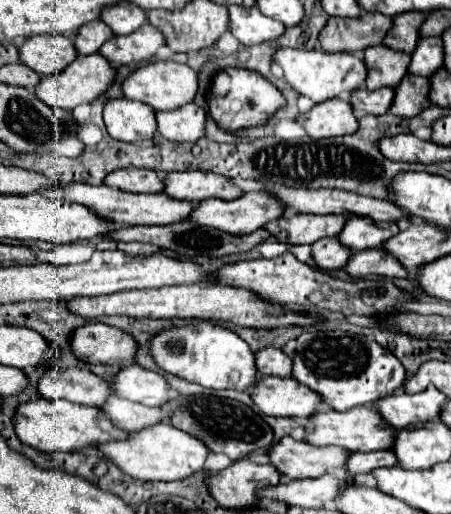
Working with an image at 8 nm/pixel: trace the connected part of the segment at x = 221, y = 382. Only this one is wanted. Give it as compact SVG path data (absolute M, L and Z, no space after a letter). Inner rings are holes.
M210 322L170 328L170 330L156 334L152 340L152 356L156 364L168 374L182 376L188 382L196 382L212 390L232 388L240 392L250 392L260 380L256 358L250 346L240 336L236 336L232 330L210 324Z

